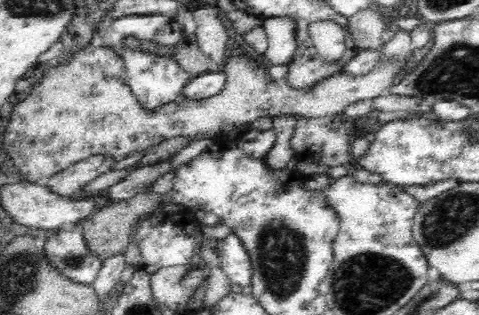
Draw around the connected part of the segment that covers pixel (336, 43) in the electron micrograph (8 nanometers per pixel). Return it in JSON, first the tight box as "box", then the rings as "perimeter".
{"box":[309,21,348,63],"perimeter":[[[330,21],[313,23],[309,25],[309,35],[316,51],[327,63],[341,59],[345,49],[348,48],[344,29],[336,23]]]}

